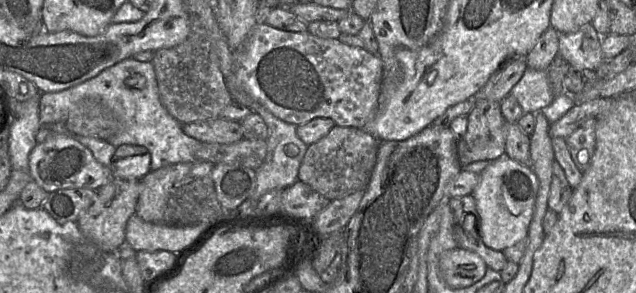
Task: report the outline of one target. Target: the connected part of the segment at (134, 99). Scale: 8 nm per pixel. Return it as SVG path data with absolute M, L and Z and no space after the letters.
M128 58L117 62L85 82L69 89L73 99L98 98L117 126L117 135L111 137L115 147L123 144L144 146L151 155L151 170L166 165L196 161L196 151L202 142L188 136L177 121L163 106L153 62L141 62Z

